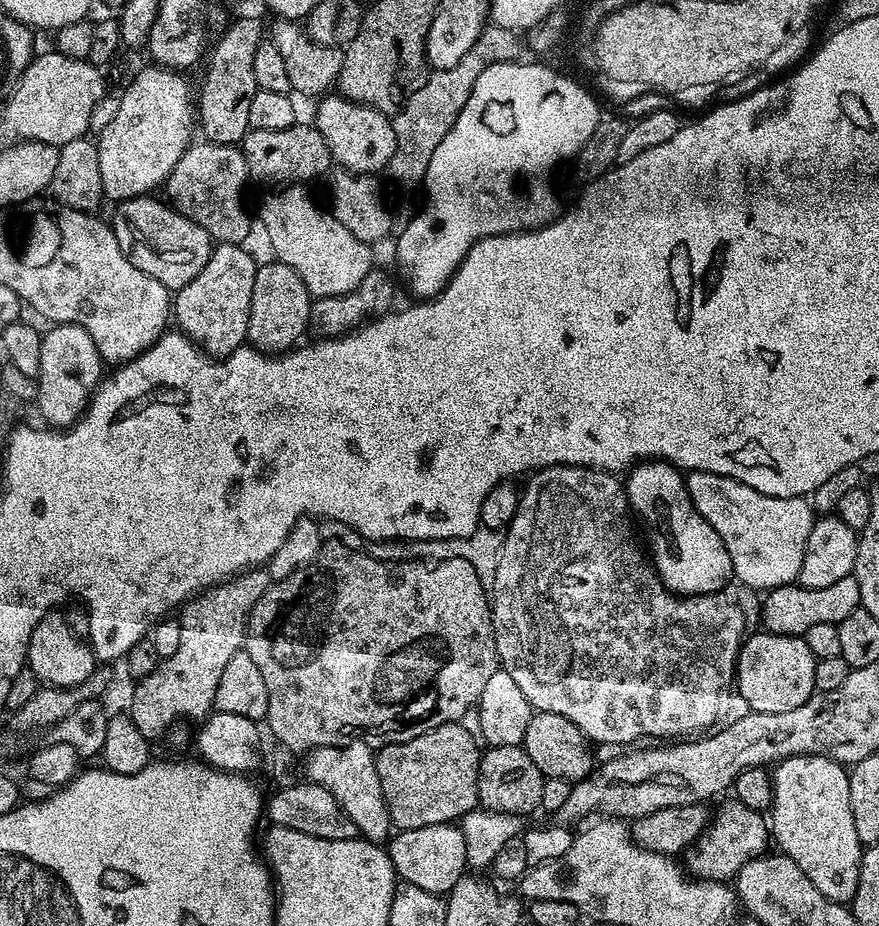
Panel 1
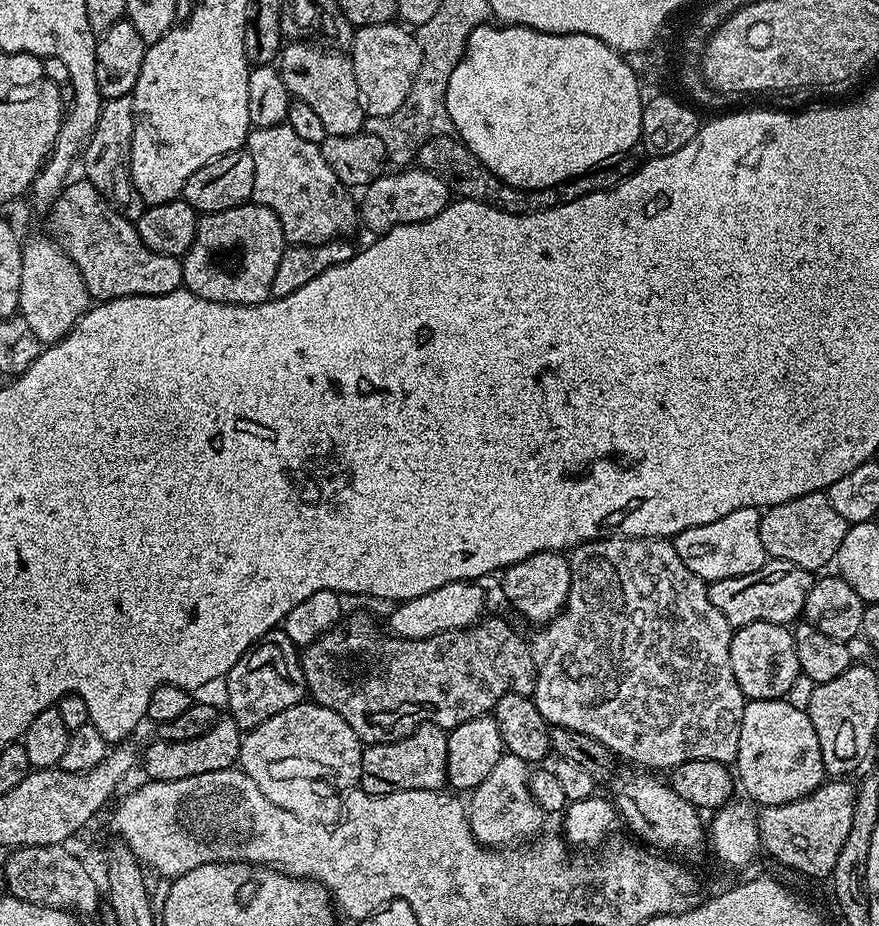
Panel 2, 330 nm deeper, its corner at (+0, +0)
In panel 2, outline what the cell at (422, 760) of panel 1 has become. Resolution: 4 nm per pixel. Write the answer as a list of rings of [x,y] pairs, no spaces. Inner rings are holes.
[[[419,724],[408,736],[389,744],[370,744],[362,754],[359,791],[381,796],[402,790],[439,792],[448,784],[448,732],[436,724]]]

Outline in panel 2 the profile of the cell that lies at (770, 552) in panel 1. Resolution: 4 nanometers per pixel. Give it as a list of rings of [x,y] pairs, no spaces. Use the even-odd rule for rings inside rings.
[[[743,508],[734,510],[734,514],[726,514],[726,518],[718,518],[718,522],[682,530],[674,537],[678,558],[682,558],[682,562],[686,562],[686,566],[705,582],[734,578],[758,570],[766,563],[760,533],[761,515],[759,508]]]

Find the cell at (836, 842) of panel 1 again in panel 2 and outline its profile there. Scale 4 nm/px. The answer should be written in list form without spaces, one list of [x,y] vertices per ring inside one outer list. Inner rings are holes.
[[[786,698],[748,700],[742,714],[742,730],[738,734],[734,772],[739,787],[740,784],[744,787],[743,795],[760,806],[794,802],[820,787],[826,773],[818,734],[814,734],[814,724],[807,711],[798,710]]]

